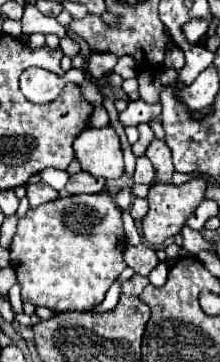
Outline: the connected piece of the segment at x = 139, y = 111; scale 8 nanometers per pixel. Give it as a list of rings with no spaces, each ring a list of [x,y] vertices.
[[[142,99],[128,103],[128,107],[120,113],[122,125],[138,125],[138,123],[150,123],[150,117],[160,117],[160,103],[148,105]]]

